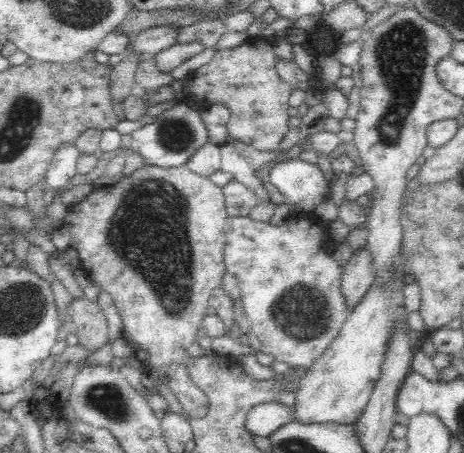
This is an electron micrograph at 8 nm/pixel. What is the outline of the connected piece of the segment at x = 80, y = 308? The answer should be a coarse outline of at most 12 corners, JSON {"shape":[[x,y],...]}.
{"shape":[[72,298],[70,326],[91,354],[109,343],[98,303]]}

